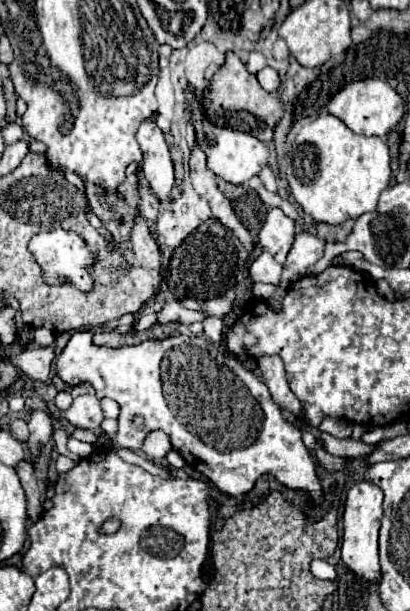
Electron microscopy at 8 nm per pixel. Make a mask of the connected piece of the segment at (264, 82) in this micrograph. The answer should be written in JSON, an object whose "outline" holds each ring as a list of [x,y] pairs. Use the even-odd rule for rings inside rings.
{"outline":[[[264,68],[262,72],[258,72],[256,74],[256,78],[258,78],[258,82],[260,82],[260,86],[266,90],[266,92],[270,92],[270,94],[276,94],[276,92],[280,92],[280,76],[278,76],[278,72],[274,70],[274,68]]]}

